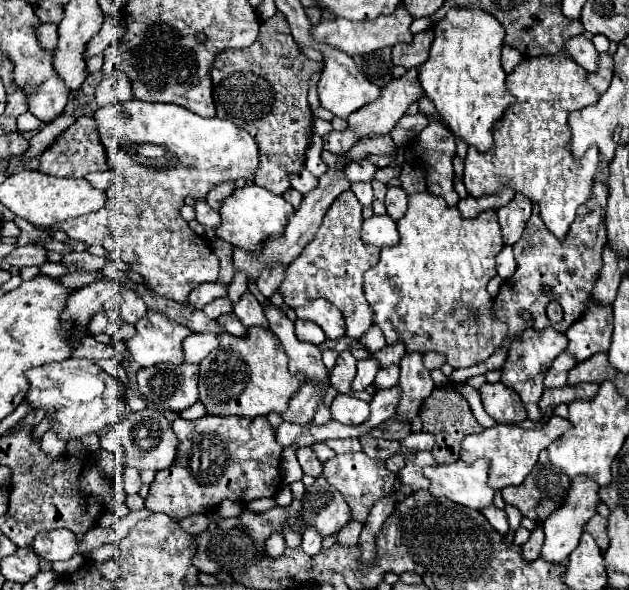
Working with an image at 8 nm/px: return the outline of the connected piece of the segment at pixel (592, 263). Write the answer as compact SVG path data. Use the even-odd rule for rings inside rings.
M596 181L594 183L594 197L588 199L586 205L582 205L578 209L578 219L576 219L574 227L570 227L570 235L566 235L566 243L558 243L558 239L554 239L554 235L550 235L550 231L546 231L546 227L542 227L538 207L534 207L532 217L528 219L522 237L514 243L514 257L518 261L518 269L510 279L506 279L502 283L500 293L494 299L496 317L510 327L506 343L490 359L486 359L486 363L478 363L478 365L468 367L468 369L456 369L452 373L452 379L462 379L462 383L466 383L474 375L484 375L488 371L500 371L506 363L510 343L518 335L522 335L524 329L528 327L520 317L520 313L524 309L532 313L536 331L544 331L548 327L554 327L556 331L564 333L572 323L576 323L584 315L584 311L590 305L590 295L592 295L592 289L596 285L598 273L602 269L602 251L608 243L606 227L604 227L606 201L608 201L608 187L604 183ZM542 285L550 285L552 291L544 293L540 289ZM550 301L560 303L560 307L564 311L564 319L558 325L550 323L548 317L546 317L546 305Z

